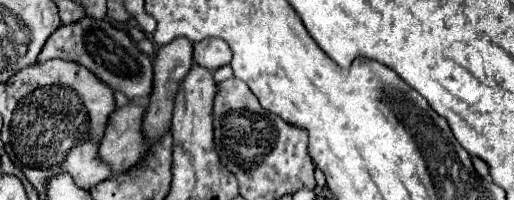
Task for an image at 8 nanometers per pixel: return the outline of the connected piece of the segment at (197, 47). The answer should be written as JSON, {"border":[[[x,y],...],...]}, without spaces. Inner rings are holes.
{"border":[[[208,38],[194,44],[194,62],[208,70],[218,70],[226,66],[230,60],[232,60],[232,50],[220,38]]]}

